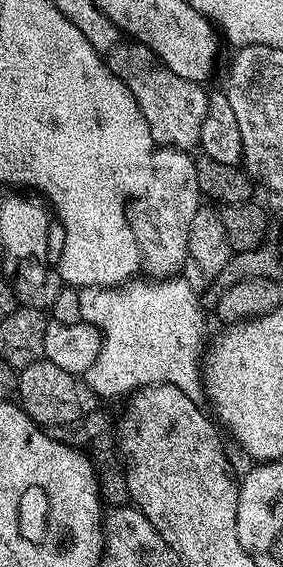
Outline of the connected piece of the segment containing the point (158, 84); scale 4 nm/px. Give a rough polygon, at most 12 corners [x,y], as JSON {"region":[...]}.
{"region":[[143,43],[108,51],[158,147],[192,151],[209,96]]}

